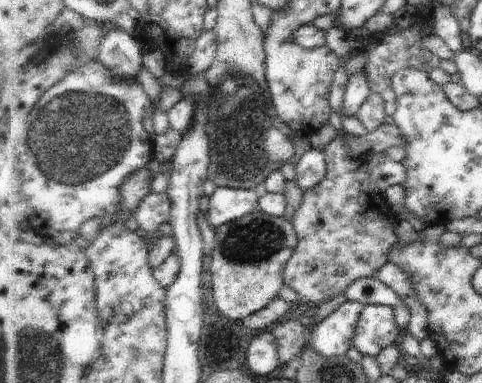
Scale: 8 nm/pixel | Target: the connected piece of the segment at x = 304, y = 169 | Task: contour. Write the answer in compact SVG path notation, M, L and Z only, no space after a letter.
M311 148L296 165L298 184L306 191L325 181L329 171L327 151Z

